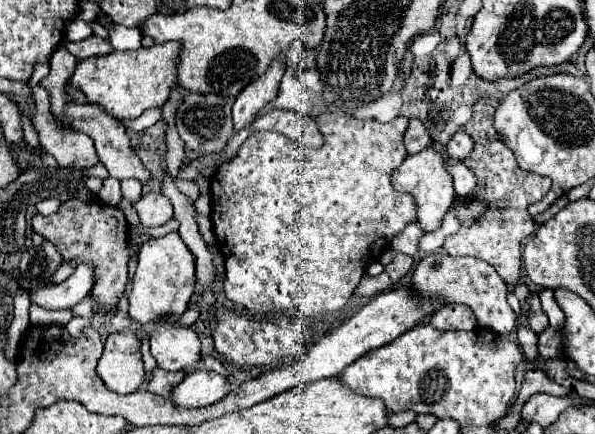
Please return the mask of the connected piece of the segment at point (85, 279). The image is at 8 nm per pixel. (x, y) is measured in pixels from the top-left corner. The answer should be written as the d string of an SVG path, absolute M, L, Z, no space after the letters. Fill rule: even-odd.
M78 265L78 269L64 283L34 289L30 293L30 301L44 309L70 309L90 293L92 283L92 267Z

